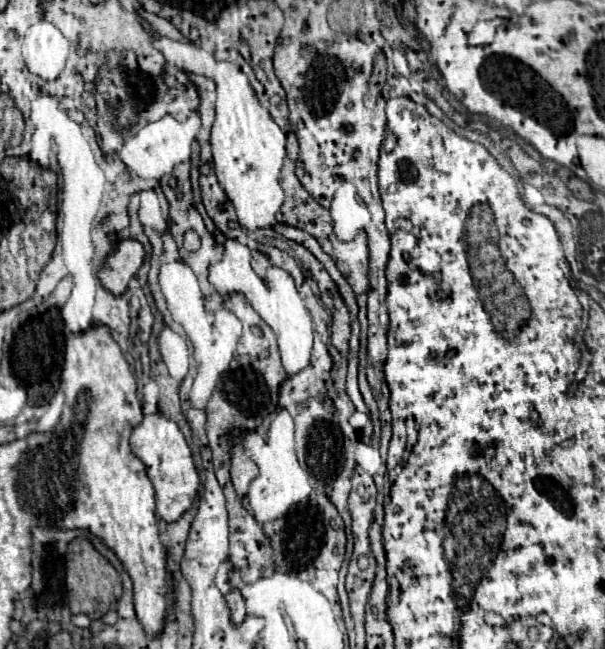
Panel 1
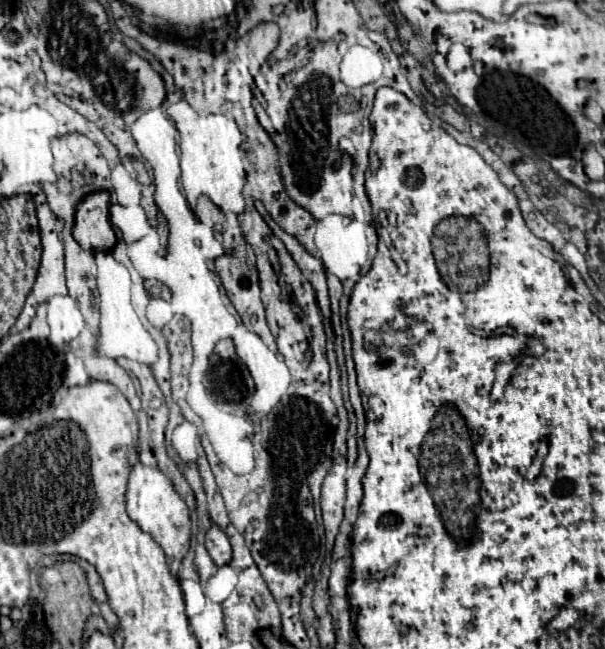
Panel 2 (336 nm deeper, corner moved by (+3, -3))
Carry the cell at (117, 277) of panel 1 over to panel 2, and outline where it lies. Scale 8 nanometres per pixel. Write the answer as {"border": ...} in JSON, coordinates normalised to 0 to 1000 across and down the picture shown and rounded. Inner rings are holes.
{"border":[[[154,294],[131,313],[121,347],[124,371],[147,387],[180,387],[193,368],[180,344],[180,297]]]}

